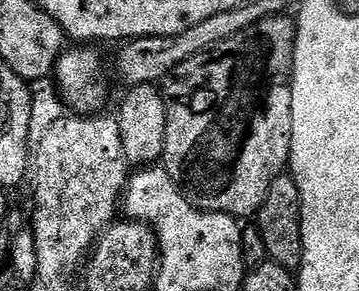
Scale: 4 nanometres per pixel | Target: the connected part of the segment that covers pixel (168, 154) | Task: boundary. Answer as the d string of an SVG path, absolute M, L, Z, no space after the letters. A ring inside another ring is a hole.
M285 16L263 18L258 24L222 40L214 48L178 64L162 83L166 104L163 165L179 183L192 206L209 214L230 214L237 220L259 215L270 184L285 173L292 157L292 61L296 22Z

